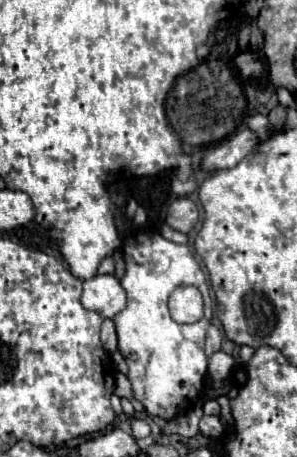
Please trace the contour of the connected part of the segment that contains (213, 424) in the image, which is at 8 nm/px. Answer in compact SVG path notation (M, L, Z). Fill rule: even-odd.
M203 417L199 423L199 431L211 439L217 439L221 433L225 433L225 427L219 417Z

